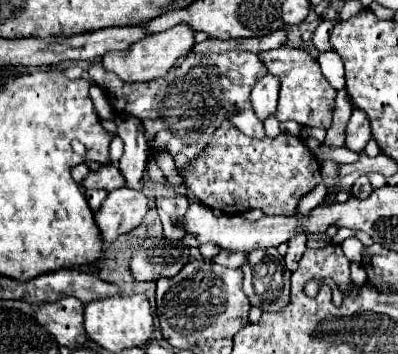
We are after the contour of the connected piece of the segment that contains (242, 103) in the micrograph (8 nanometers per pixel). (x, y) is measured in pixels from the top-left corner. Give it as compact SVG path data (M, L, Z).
M229 50L213 56L181 56L175 66L167 72L165 78L149 80L149 82L125 82L103 68L101 62L89 66L89 76L93 84L97 84L105 96L109 98L115 114L135 116L143 122L147 146L151 152L169 152L179 170L191 166L191 162L201 154L203 144L209 142L209 132L221 126L223 118L231 118L231 122L251 138L265 138L263 122L255 118L251 110L249 94L259 78L267 74L267 68L251 52Z

